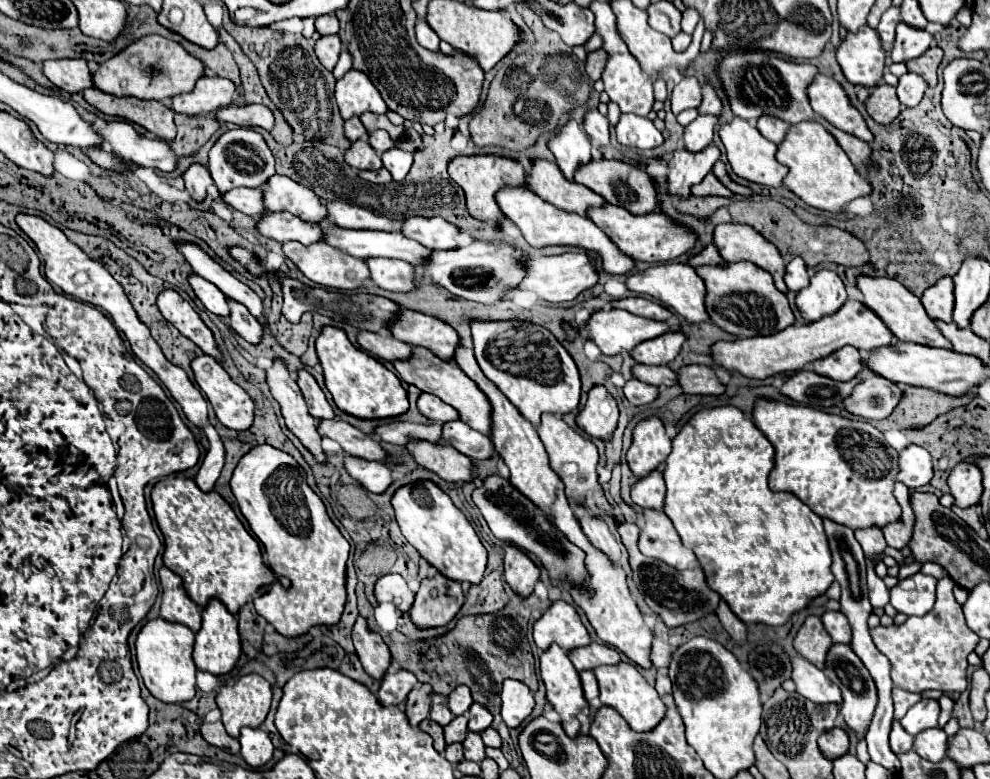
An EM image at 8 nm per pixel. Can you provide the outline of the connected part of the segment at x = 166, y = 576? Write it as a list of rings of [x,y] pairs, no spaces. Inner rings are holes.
[[[165,565],[159,569],[159,577],[161,577],[161,587],[163,587],[161,617],[165,617],[167,621],[183,623],[191,631],[199,631],[199,627],[201,627],[201,607],[193,599],[189,599],[187,591],[183,589],[181,577],[175,575]]]

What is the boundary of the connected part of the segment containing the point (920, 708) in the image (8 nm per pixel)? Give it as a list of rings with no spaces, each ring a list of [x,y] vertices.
[[[921,699],[907,711],[907,715],[901,719],[901,725],[909,735],[917,735],[923,729],[937,727],[939,713],[941,707],[937,699]]]

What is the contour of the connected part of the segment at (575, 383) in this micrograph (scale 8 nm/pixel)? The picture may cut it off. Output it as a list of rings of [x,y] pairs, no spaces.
[[[473,321],[475,357],[481,371],[491,379],[519,413],[535,427],[543,413],[565,415],[577,409],[581,381],[579,371],[565,347],[545,329],[525,321]]]

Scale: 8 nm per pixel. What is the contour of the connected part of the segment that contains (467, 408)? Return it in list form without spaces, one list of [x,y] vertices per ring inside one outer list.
[[[415,347],[411,359],[395,361],[393,365],[395,365],[399,377],[405,383],[415,385],[421,391],[427,391],[427,393],[433,393],[433,395],[441,397],[445,403],[449,403],[451,407],[455,407],[459,411],[459,419],[463,423],[467,423],[471,429],[491,437],[491,429],[493,429],[491,411],[493,411],[493,407],[491,407],[487,395],[477,387],[477,383],[473,383],[473,379],[469,379],[459,367],[455,367],[451,363],[445,363],[443,359],[439,359],[429,349],[423,349],[423,347]]]

